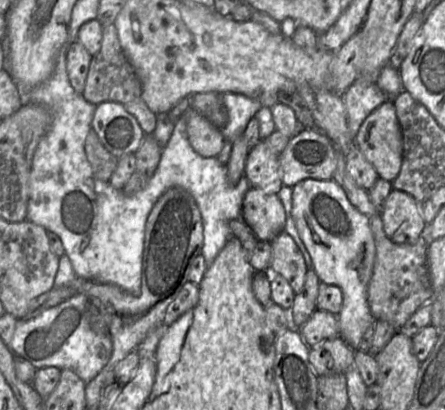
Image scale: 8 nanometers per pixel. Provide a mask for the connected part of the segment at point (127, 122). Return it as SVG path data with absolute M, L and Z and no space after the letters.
M113 101L96 105L91 128L103 146L117 158L135 153L145 136L137 119L123 104Z

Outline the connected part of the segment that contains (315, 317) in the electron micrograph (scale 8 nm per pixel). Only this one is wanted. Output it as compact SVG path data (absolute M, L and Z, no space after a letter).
M316 309L310 318L297 328L309 347L339 336L339 322L336 315Z

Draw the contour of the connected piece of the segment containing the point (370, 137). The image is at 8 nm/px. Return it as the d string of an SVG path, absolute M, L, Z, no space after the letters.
M392 100L378 106L364 120L355 144L380 178L390 182L396 179L403 161L403 139Z

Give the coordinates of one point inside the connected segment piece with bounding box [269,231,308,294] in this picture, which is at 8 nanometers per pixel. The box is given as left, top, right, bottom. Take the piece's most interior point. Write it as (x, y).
(287, 260)

